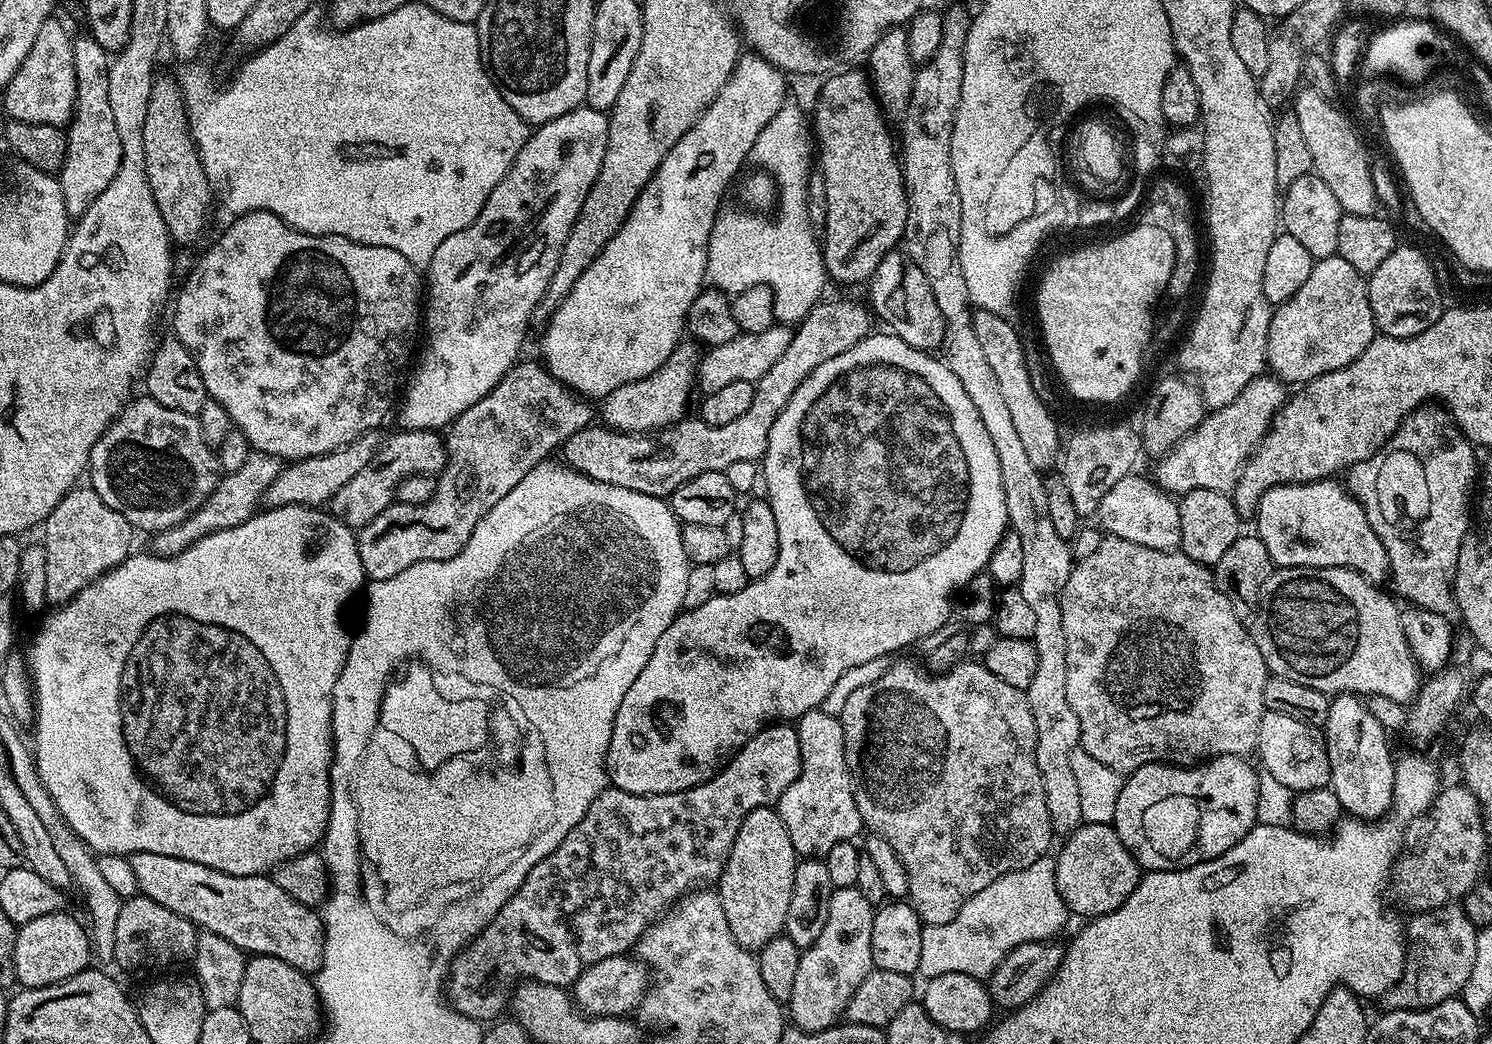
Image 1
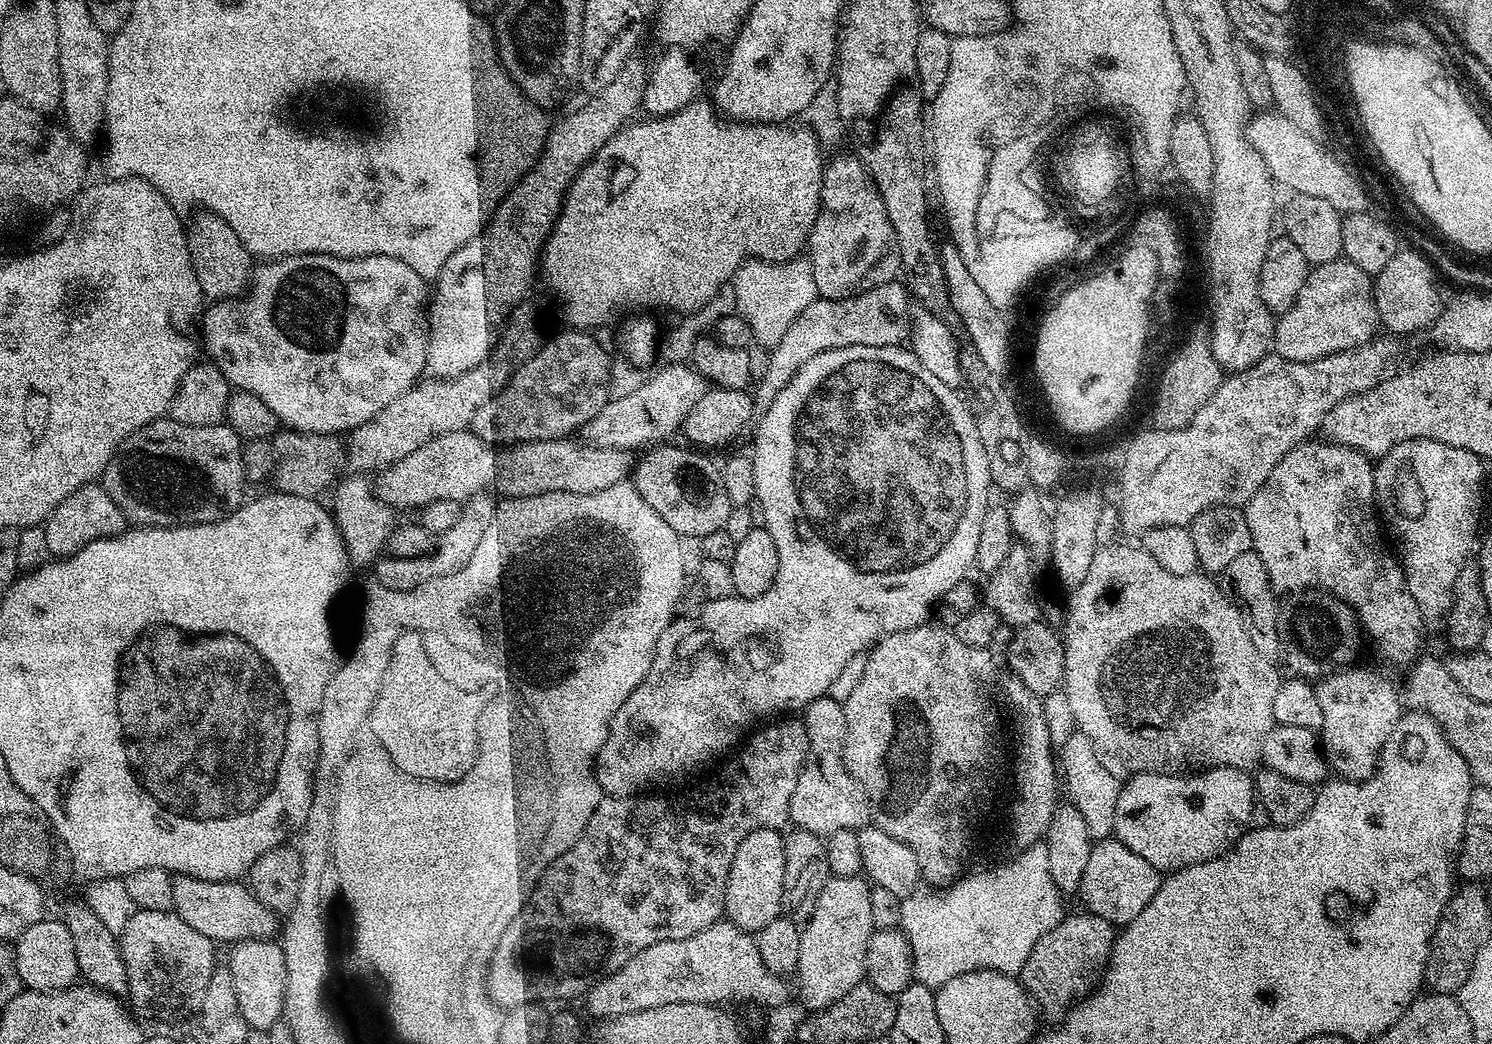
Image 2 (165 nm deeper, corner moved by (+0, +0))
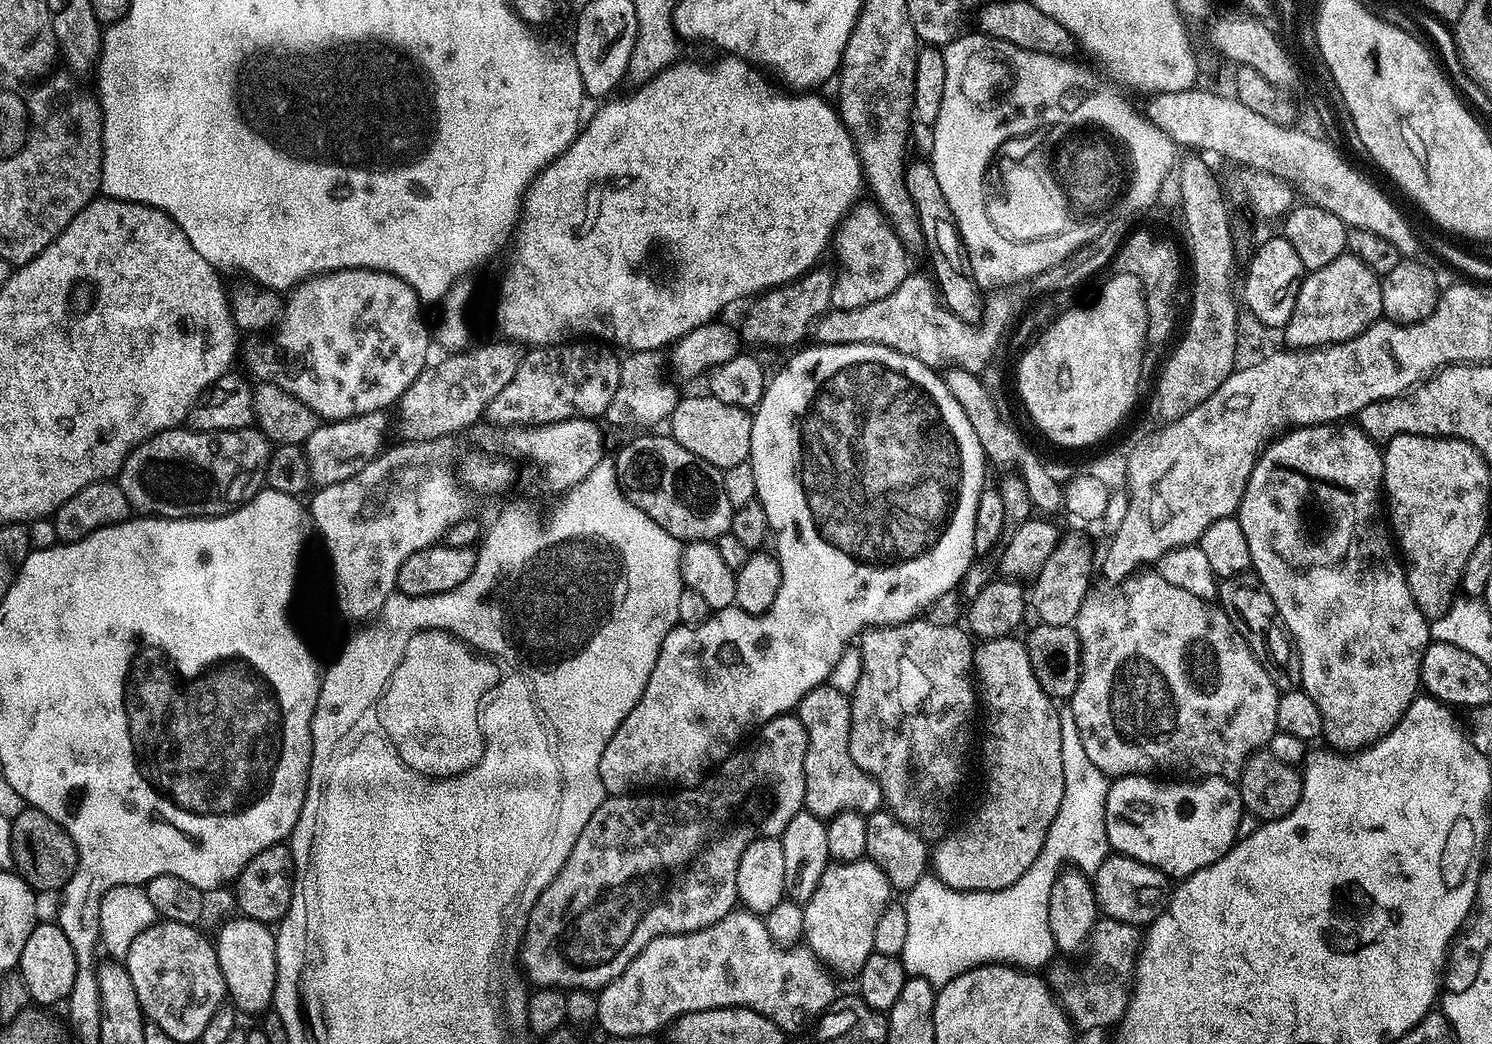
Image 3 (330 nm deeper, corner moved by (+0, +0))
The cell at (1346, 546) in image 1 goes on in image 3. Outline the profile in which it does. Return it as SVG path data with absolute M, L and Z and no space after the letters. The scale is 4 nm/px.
M1352 422L1306 424L1277 435L1260 453L1238 509L1242 534L1246 534L1246 542L1250 546L1251 571L1266 586L1270 598L1274 598L1277 617L1282 621L1295 651L1296 648L1300 651L1298 680L1299 683L1300 680L1304 683L1301 684L1302 691L1310 694L1310 698L1314 698L1315 704L1318 705L1318 710L1322 710L1323 739L1329 740L1327 743L1333 749L1347 753L1376 743L1387 732L1394 730L1397 722L1404 717L1404 711L1421 691L1420 667L1424 651L1430 643L1430 621L1422 614L1422 610L1418 610L1410 594L1408 573L1394 547L1394 536L1386 519L1385 505L1382 503L1383 487L1384 453L1378 447L1377 441L1371 440L1359 426Z

